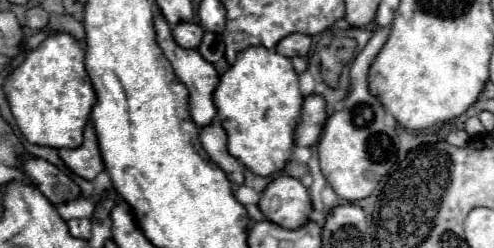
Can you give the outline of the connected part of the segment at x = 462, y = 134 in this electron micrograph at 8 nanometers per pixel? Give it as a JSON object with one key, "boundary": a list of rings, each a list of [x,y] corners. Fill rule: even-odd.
{"boundary":[[[454,130],[449,133],[446,141],[454,146],[463,147],[470,140],[470,136],[463,130]]]}

